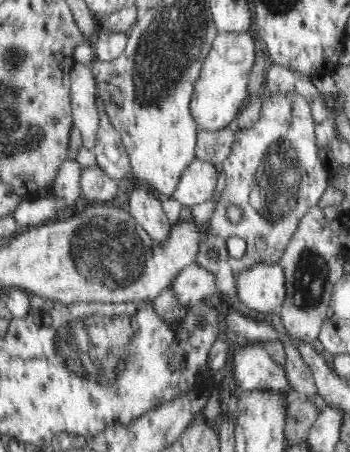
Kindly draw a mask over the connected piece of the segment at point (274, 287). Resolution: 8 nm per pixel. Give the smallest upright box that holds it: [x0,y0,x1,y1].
[235,263,286,312]

